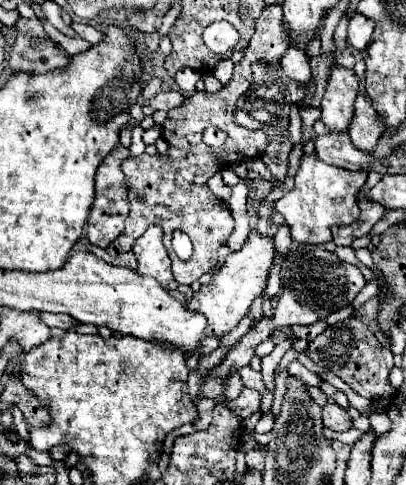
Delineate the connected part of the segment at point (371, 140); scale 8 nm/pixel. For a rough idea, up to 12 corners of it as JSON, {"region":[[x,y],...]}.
{"region":[[359,94],[349,138],[373,152],[385,128],[369,98]]}

